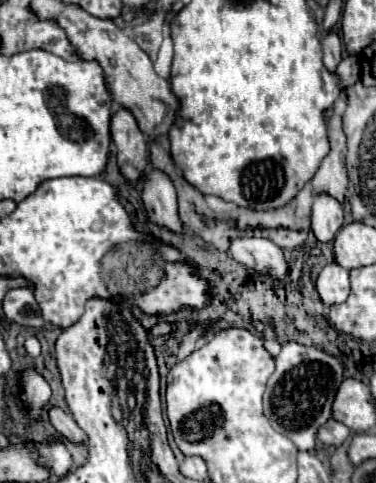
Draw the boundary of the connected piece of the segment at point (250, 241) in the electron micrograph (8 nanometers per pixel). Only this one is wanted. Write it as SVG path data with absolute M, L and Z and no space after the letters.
M243 237L231 239L229 255L249 269L257 269L275 279L283 279L287 275L287 261L283 251L269 239L263 237Z

